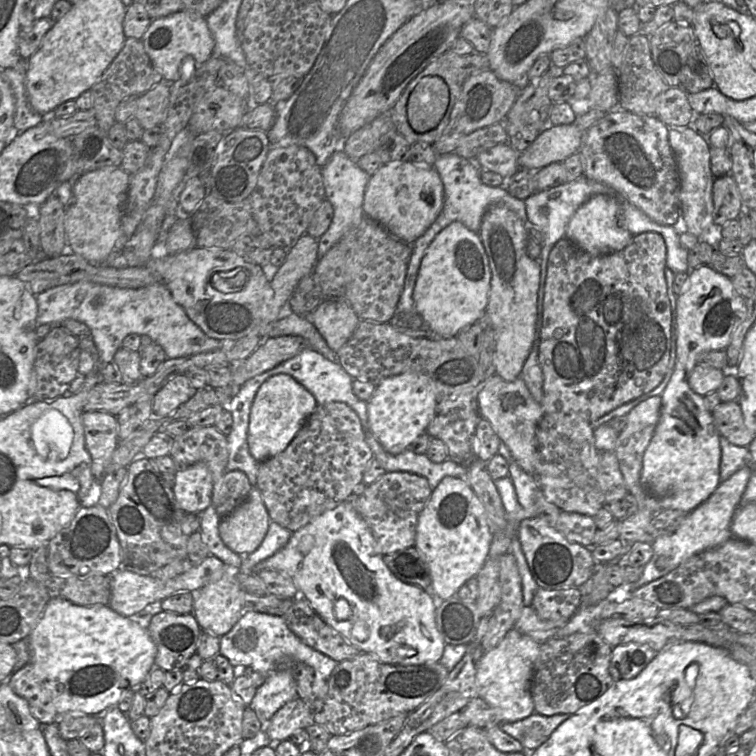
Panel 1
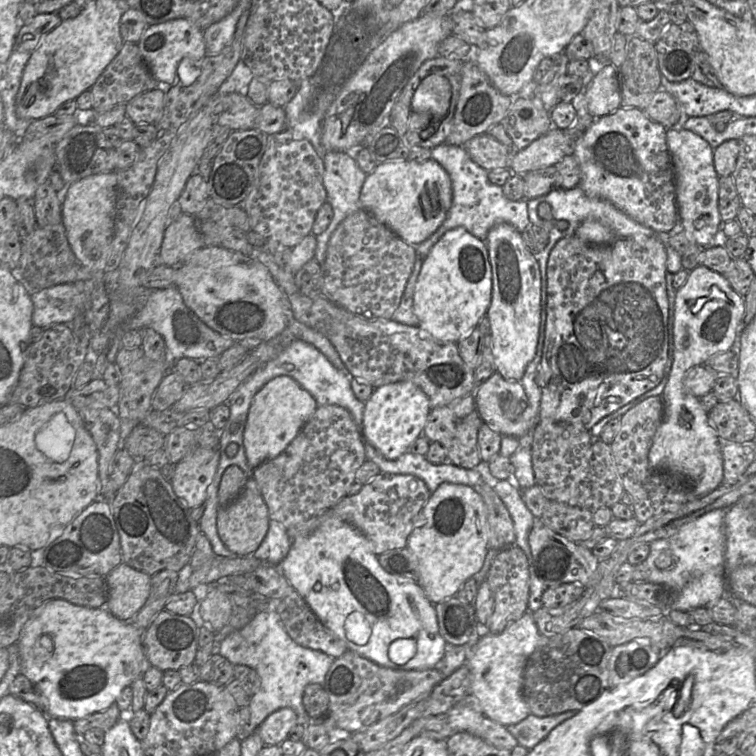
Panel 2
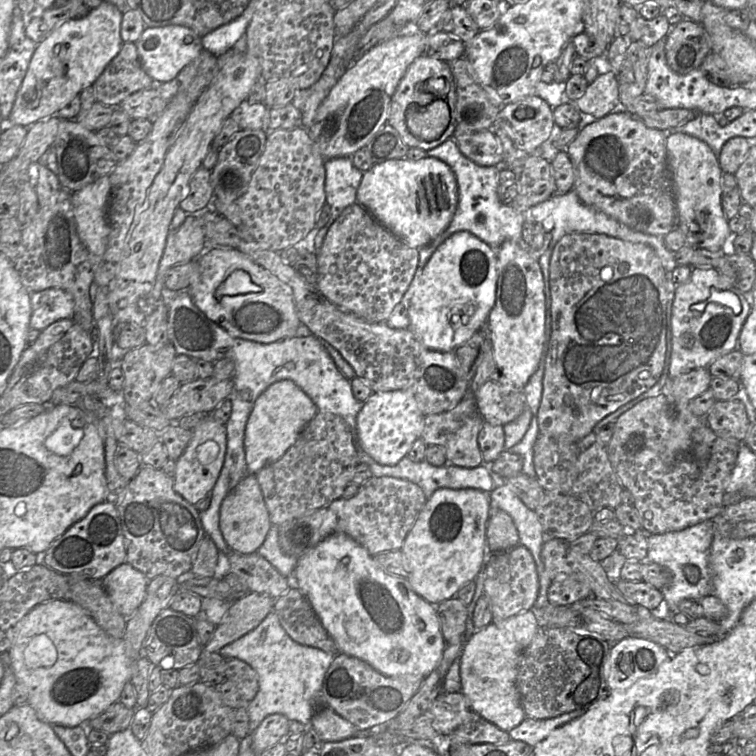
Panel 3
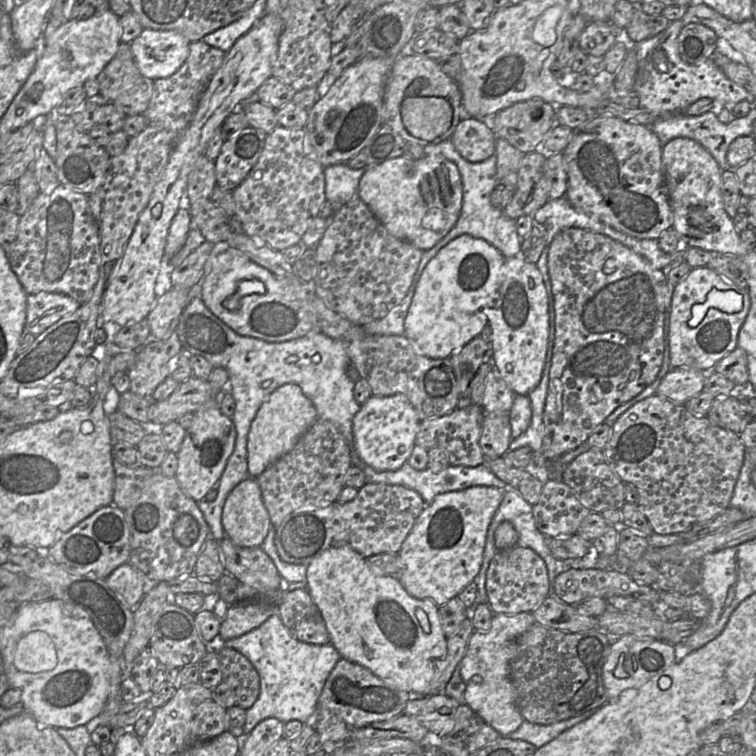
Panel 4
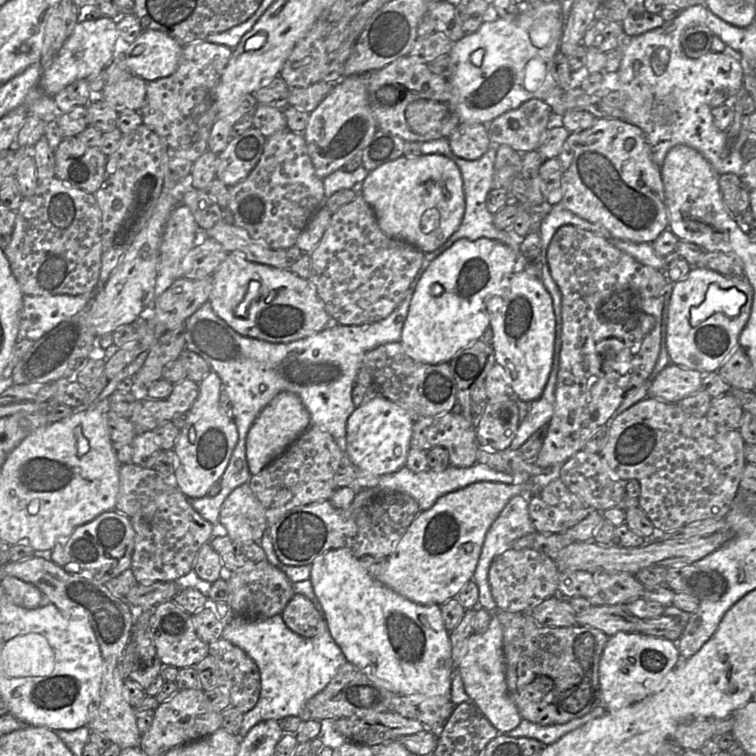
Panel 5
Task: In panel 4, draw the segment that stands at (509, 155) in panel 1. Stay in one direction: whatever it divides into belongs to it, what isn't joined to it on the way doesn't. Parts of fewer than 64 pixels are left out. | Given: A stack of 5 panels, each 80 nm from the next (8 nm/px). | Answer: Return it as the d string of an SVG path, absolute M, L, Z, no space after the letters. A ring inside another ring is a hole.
M484 119L461 120L450 140L457 152L472 163L482 162L496 152L497 138L490 122Z

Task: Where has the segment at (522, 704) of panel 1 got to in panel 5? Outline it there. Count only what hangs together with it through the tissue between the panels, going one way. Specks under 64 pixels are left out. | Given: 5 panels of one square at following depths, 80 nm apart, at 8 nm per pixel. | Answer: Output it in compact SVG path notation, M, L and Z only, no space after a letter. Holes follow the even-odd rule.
M495 613L488 629L482 633L472 633L466 640L466 653L458 665L464 688L471 702L486 716L500 734L517 728L523 719L508 693L506 664L503 651L503 630Z

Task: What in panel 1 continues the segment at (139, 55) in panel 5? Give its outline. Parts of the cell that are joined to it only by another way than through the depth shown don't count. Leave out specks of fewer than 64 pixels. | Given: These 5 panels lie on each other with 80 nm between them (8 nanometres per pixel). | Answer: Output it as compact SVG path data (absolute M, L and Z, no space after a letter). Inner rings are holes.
M179 11L153 19L140 40L154 68L167 83L180 79L180 66L185 58L192 57L196 65L201 65L214 55L214 39L206 17L190 11Z

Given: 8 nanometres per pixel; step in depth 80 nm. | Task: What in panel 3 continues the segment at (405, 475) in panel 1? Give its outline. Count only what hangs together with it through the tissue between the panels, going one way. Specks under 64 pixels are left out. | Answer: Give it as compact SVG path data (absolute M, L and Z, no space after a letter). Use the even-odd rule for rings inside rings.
M371 477L350 499L340 498L329 505L279 526L281 550L299 558L327 536L344 533L361 544L371 556L399 550L418 514L427 502L422 489L413 482L394 477Z

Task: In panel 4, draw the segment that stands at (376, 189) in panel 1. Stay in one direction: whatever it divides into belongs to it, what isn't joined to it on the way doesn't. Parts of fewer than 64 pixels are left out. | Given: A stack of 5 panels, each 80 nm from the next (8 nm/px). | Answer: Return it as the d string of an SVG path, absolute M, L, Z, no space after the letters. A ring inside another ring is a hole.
M425 155L420 159L397 157L376 166L367 166L357 196L393 237L426 251L434 247L456 224L463 198L463 186L456 164L441 155Z

